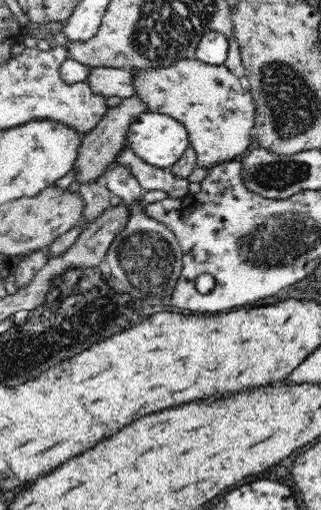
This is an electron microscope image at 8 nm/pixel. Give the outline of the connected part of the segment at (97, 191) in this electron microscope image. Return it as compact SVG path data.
M102 180L81 184L78 196L83 202L84 209L77 226L85 230L89 225L93 225L110 208L109 199L112 195L113 193Z

